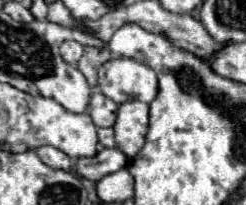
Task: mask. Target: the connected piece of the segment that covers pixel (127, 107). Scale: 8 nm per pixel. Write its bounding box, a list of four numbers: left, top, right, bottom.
[113,102,147,158]

